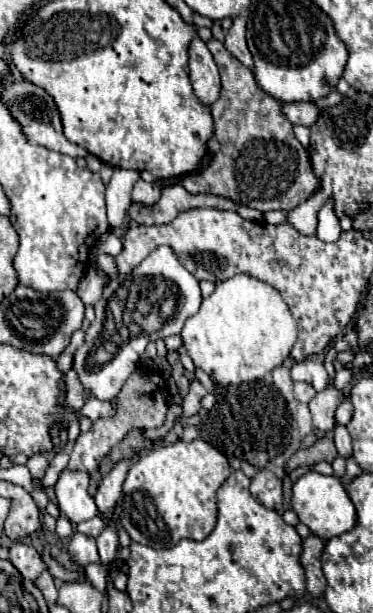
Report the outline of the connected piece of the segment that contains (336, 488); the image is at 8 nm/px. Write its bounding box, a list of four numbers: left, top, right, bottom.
[292,471,356,541]

